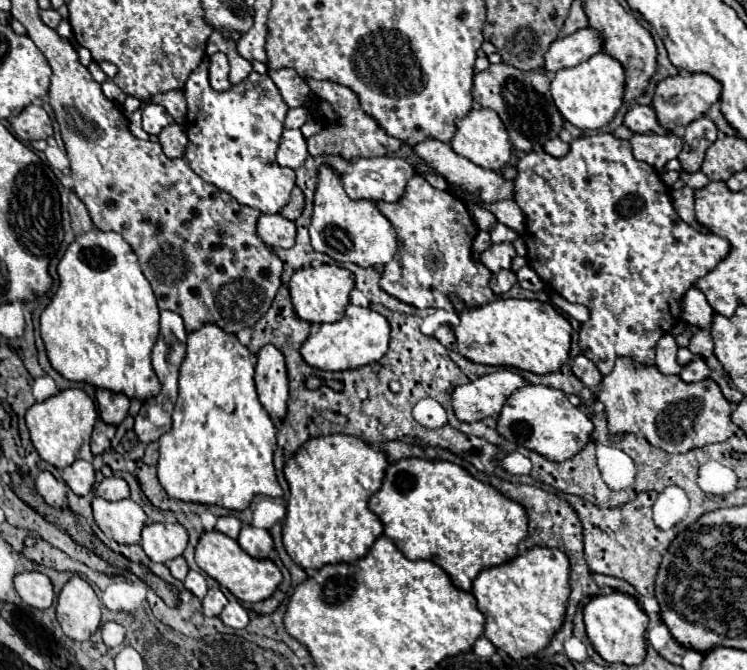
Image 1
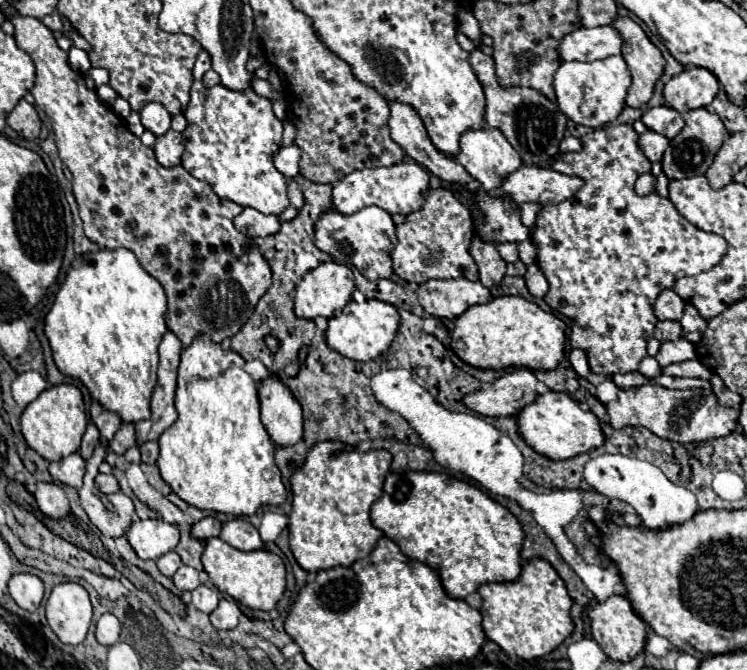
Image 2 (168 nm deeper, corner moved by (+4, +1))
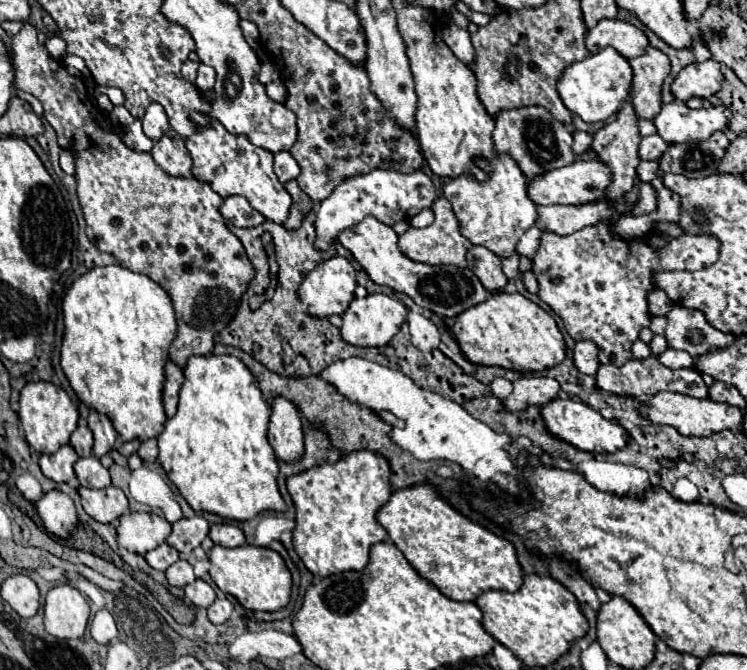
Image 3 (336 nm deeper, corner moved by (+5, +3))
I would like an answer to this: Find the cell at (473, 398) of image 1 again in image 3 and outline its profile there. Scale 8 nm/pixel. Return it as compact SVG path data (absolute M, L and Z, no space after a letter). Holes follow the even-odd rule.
M525 376L515 380L515 388L509 398L503 400L505 408L511 412L525 410L529 406L545 406L547 402L555 400L561 392L561 386L553 378L543 376Z

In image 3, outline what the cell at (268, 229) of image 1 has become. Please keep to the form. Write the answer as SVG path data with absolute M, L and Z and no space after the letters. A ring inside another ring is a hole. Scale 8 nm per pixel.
M227 196L219 208L221 216L233 224L233 226L239 226L239 228L249 228L249 226L259 226L265 218L249 206L247 198L243 196Z

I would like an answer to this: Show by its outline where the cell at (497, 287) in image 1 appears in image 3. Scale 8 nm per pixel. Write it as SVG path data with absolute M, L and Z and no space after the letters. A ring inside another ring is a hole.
M367 216L361 224L357 224L351 230L345 230L339 236L339 242L355 256L355 260L363 266L363 270L369 274L369 278L375 284L389 286L393 290L405 292L409 298L413 298L415 304L441 314L441 316L457 316L463 310L485 302L489 298L489 292L483 288L479 278L469 268L457 268L457 266L429 266L429 264L417 264L411 258L407 258L399 246L397 246L397 234L391 226L385 226L383 222L375 220L373 216Z

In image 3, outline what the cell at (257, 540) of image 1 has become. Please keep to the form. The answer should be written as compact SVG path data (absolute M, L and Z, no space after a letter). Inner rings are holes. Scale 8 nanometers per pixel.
M227 522L211 526L209 538L219 546L229 546L229 548L245 544L245 534L241 532L241 528L237 524L227 524Z

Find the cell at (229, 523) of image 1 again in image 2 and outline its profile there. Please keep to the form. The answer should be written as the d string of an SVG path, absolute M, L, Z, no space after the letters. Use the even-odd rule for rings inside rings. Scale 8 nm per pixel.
M208 516L208 518L204 518L192 526L192 536L198 540L206 540L212 536L220 536L220 528L222 528L222 522Z

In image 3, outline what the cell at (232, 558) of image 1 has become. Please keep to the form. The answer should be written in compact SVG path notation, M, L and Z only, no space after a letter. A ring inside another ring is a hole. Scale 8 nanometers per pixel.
M249 544L237 546L237 548L225 548L225 546L213 546L209 552L209 574L213 582L223 590L225 594L231 594L237 598L237 602L247 610L265 610L275 612L289 604L291 596L291 572L285 566L283 558L271 550L271 548L255 548Z

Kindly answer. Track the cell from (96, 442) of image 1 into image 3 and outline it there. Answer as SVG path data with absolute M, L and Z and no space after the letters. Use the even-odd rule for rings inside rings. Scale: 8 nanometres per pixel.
M79 426L73 434L71 434L71 442L69 442L75 452L79 456L91 456L91 448L93 448L93 434L87 426Z

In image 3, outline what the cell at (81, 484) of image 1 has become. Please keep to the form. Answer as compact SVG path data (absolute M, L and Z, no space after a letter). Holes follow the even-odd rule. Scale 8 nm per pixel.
M69 444L61 446L55 454L43 454L39 458L39 466L47 478L53 482L71 482L75 480L75 470L73 464L77 462L75 450L71 450Z

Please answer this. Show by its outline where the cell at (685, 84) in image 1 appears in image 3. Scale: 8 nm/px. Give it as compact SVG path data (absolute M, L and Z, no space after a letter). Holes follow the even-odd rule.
M705 60L685 66L671 84L675 98L687 102L689 98L709 98L713 96L723 82L719 62Z

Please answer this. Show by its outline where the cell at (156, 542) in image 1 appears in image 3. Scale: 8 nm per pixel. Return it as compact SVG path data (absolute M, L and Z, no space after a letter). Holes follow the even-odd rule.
M125 512L119 516L117 542L121 548L145 554L167 540L171 534L171 524L157 514L147 512Z

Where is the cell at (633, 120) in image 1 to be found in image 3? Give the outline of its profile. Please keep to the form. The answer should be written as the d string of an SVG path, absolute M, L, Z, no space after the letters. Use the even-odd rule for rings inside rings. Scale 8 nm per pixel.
M671 102L661 106L661 112L653 124L657 134L667 144L683 144L703 142L715 132L725 132L729 128L729 120L731 112L723 104L705 104L697 110L691 110L685 104Z

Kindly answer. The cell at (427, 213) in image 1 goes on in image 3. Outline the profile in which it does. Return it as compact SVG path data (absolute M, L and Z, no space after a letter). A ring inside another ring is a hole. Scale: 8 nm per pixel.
M437 198L433 202L433 214L435 214L435 222L427 228L409 228L403 236L399 236L399 248L405 256L409 256L415 262L423 262L423 264L455 264L465 268L465 254L471 248L471 242L467 242L467 238L463 238L463 234L459 232L459 220L455 218L451 204L447 202L447 198Z

